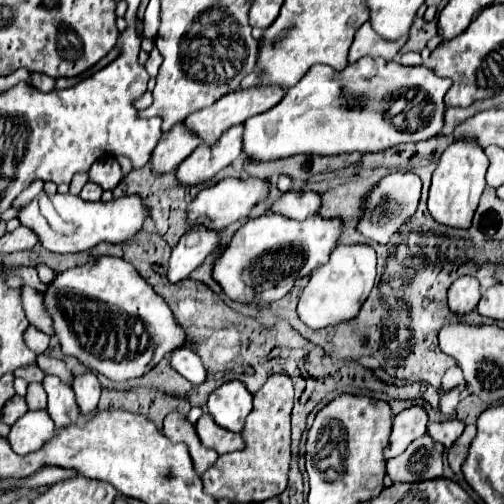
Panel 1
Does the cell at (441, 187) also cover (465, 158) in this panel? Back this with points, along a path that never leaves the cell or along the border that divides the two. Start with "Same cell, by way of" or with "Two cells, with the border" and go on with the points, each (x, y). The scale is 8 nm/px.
Same cell, by way of (455, 174)

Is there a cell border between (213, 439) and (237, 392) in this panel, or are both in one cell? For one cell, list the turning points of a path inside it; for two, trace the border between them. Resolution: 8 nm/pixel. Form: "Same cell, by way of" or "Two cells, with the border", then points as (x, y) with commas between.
Two cells, with the border (206, 411), (210, 414), (210, 417), (212, 417), (212, 419), (220, 427), (223, 427), (228, 431), (232, 431), (232, 433), (241, 434)

